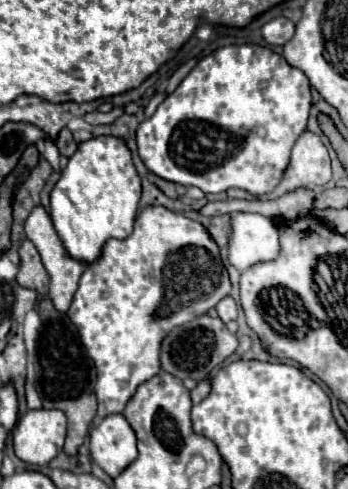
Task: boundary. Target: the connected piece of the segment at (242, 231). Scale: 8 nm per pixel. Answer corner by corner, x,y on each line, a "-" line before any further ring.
231,213
229,261
245,271
253,263
275,259
279,251
277,227
271,219
253,213

